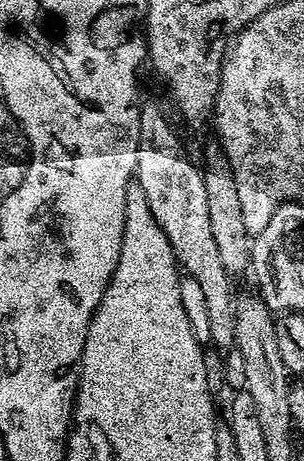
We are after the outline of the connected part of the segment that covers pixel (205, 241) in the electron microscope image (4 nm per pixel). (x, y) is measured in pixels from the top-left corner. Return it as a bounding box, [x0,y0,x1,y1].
[135,103,235,352]

